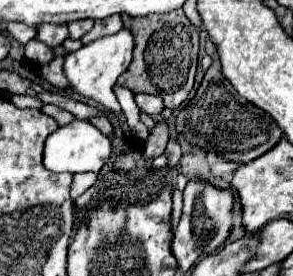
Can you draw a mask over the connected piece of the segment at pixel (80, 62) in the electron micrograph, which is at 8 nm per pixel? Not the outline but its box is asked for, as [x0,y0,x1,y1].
[65,28,133,138]

